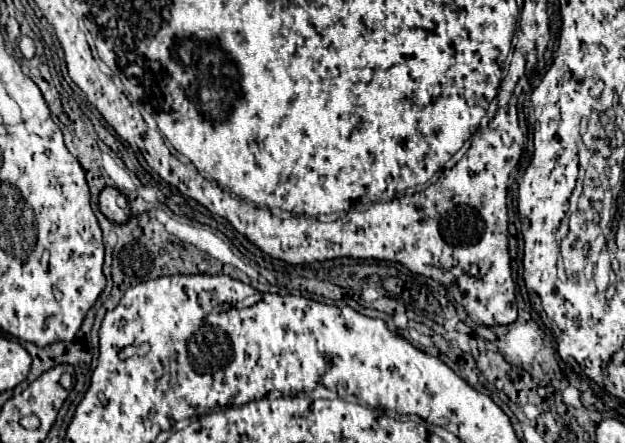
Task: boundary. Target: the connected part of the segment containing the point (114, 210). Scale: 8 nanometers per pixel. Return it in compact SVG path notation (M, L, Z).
M105 187L101 193L99 193L99 211L113 223L123 223L129 219L129 207L121 209L117 203L115 203L115 197L117 197L117 189L115 187Z

